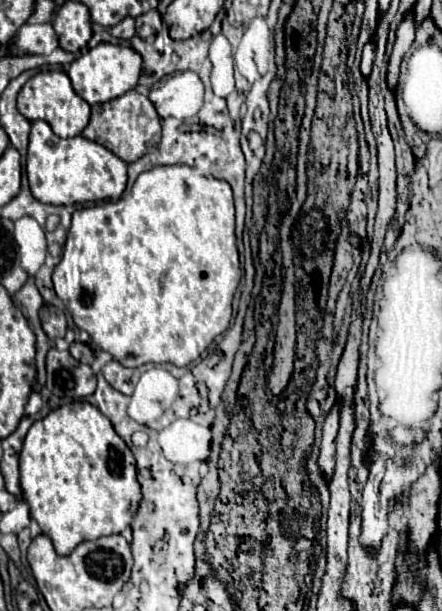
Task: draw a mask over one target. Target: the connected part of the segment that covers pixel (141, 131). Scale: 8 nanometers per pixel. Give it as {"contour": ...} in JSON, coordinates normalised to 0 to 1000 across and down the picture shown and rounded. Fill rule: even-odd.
{"contour":[[[290,147],[271,160],[235,170],[213,170],[204,200],[190,209],[186,223],[217,236],[231,236],[281,265],[303,265],[362,232],[362,190],[348,170],[326,154],[317,154],[312,147]]]}

